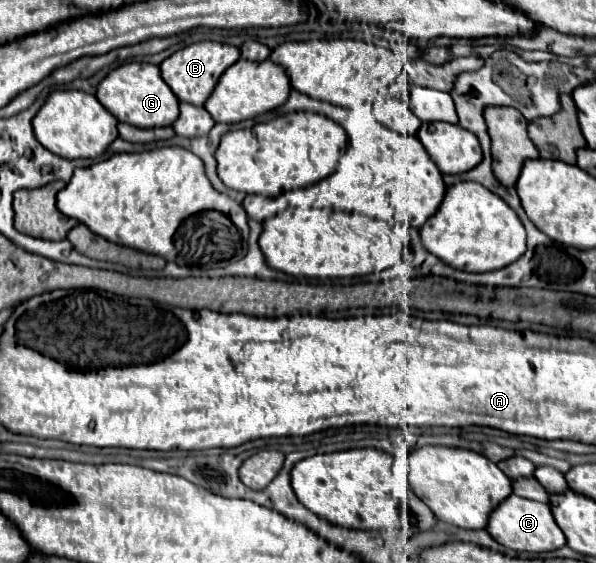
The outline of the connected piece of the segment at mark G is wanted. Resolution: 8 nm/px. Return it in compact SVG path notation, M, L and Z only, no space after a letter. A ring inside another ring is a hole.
M131 62L111 70L97 86L97 100L119 120L137 128L157 128L171 126L179 116L179 100L161 80L159 68L155 64Z

